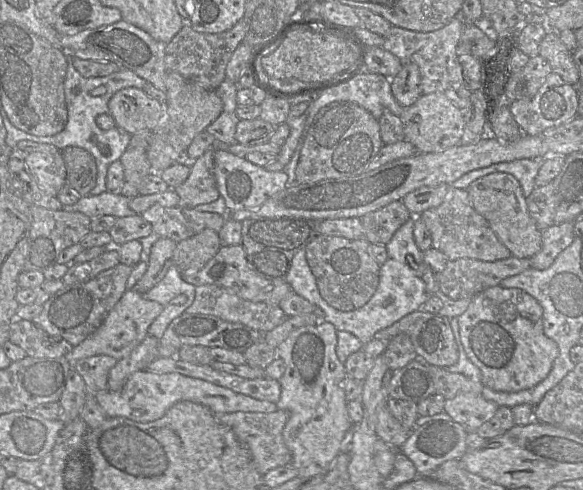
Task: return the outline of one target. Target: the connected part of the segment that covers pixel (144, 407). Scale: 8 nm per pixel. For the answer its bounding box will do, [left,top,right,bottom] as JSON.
[94,370,278,423]

